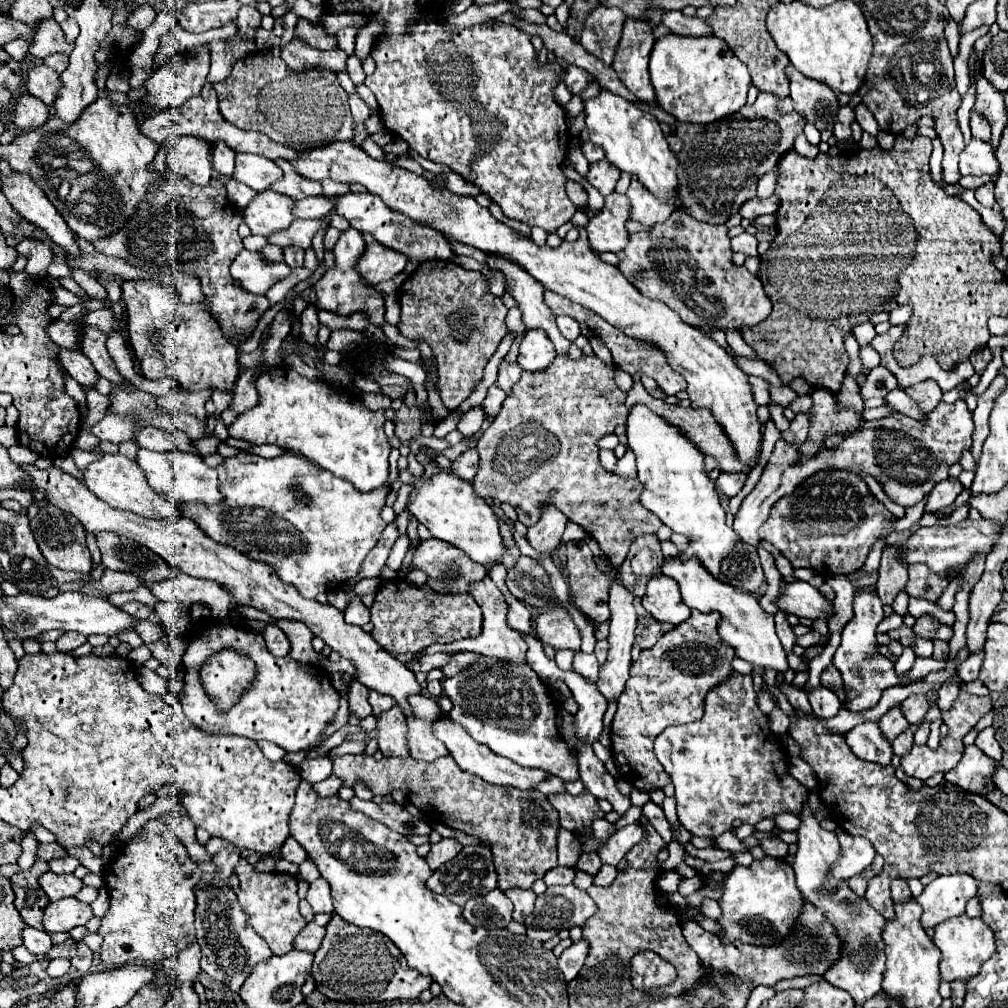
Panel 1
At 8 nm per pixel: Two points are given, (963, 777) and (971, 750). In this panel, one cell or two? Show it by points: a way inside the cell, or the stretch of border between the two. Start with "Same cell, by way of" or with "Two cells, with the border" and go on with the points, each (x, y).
Same cell, by way of (973, 764)

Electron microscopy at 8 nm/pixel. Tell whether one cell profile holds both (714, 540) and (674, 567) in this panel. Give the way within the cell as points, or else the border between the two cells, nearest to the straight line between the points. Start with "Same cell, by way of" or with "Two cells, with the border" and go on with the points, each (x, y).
Two cells, with the border (680, 555), (683, 560), (698, 558), (699, 562), (702, 562), (702, 565), (715, 578), (724, 582)

